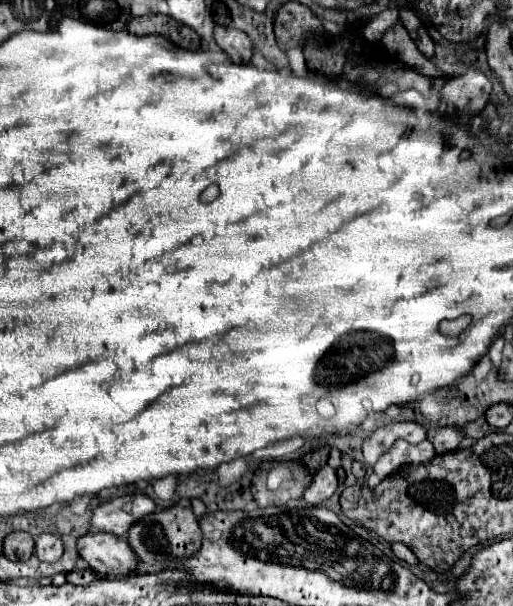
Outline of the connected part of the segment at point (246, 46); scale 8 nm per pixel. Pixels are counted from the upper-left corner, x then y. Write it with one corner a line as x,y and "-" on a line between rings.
215,27
215,39
219,47
231,57
233,63
245,65
251,61
255,53
253,41
239,29
227,29
227,27

